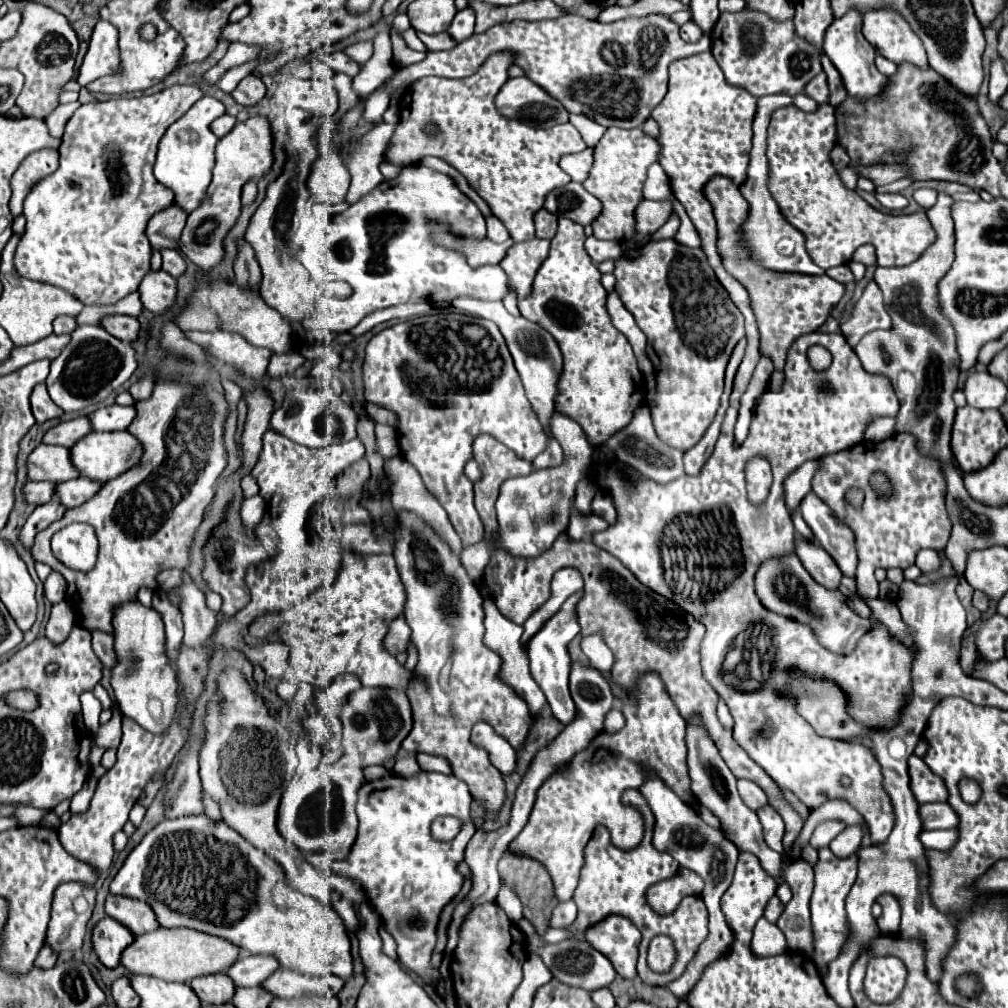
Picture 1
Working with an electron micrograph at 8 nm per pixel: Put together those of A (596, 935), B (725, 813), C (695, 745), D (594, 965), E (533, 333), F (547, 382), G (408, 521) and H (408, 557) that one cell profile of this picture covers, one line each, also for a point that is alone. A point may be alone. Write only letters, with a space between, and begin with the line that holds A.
A
B C
D
E F
G H

